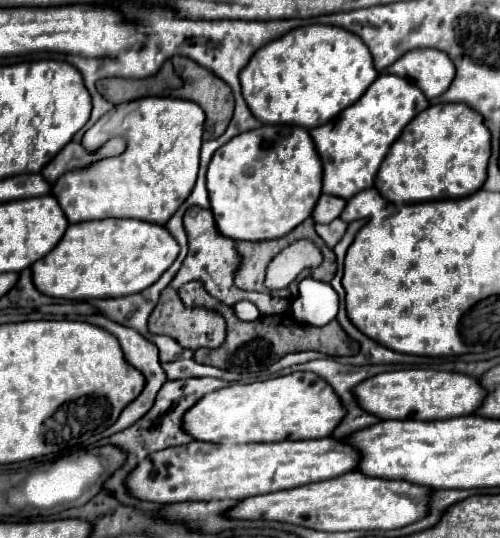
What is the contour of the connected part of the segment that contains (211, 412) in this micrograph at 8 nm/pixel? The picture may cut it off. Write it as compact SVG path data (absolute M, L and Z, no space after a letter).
M290 373L256 383L228 385L206 395L184 415L184 431L198 441L212 443L250 443L284 439L330 437L340 419L346 417L344 403L332 385L316 373Z

